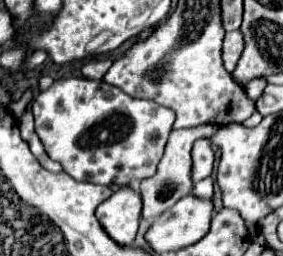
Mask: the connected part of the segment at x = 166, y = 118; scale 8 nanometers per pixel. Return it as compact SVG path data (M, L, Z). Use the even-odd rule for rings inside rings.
M57 79L47 91L39 93L31 103L35 115L35 131L53 161L59 161L73 179L99 183L107 187L123 187L123 185L137 185L149 175L155 175L157 163L163 159L163 151L173 131L175 113L169 107L159 103L151 103L147 99L135 99L131 95L123 95L119 87L111 87L103 81L91 79Z

